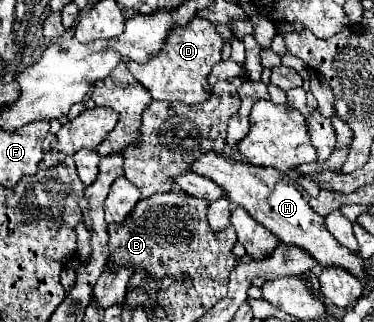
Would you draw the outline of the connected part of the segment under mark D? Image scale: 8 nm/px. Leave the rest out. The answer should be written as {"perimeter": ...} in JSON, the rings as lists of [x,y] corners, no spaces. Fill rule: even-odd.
{"perimeter":[[[196,18],[186,26],[186,30],[174,30],[166,40],[166,50],[158,54],[158,58],[150,58],[146,64],[128,62],[132,76],[148,88],[154,100],[166,102],[184,102],[184,104],[198,104],[210,98],[208,92],[208,76],[214,64],[222,60],[222,36],[216,32],[214,24],[206,18]]]}

